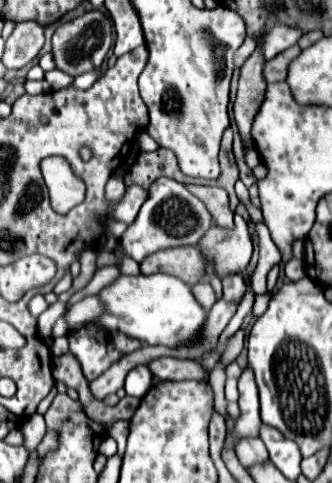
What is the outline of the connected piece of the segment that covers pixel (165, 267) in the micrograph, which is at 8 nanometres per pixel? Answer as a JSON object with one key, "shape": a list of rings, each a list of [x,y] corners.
{"shape":[[[184,246],[184,248],[166,248],[164,252],[156,252],[140,264],[142,274],[176,274],[176,278],[182,278],[186,284],[194,286],[206,276],[206,262],[204,254],[196,246]]]}

